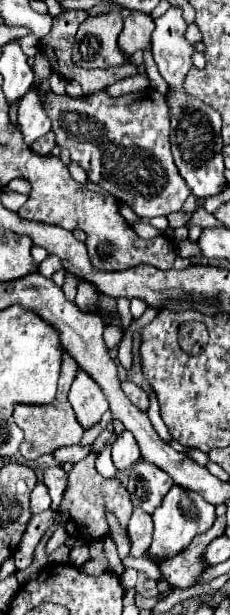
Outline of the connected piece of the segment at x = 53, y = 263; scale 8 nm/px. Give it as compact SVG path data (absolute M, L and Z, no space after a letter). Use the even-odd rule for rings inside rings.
M49 254L47 260L39 266L39 272L41 272L43 276L47 276L47 278L53 278L53 274L55 274L57 270L61 270L61 268L63 268L63 266L61 266L61 258Z

